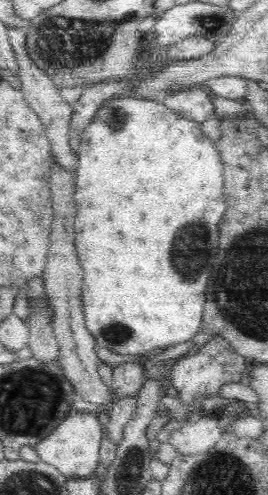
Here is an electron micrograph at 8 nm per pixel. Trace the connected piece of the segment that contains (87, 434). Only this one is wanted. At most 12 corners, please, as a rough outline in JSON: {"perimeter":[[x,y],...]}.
{"perimeter":[[71,410],[34,447],[68,479],[100,467],[102,425]]}

